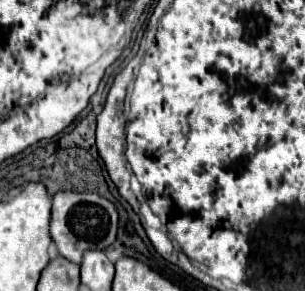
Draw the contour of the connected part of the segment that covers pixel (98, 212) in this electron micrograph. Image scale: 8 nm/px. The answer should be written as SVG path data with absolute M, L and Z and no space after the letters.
M59 191L53 195L53 215L51 215L51 237L57 245L61 257L71 263L81 265L83 253L87 249L105 251L117 237L117 209L115 205L97 193L73 193Z

